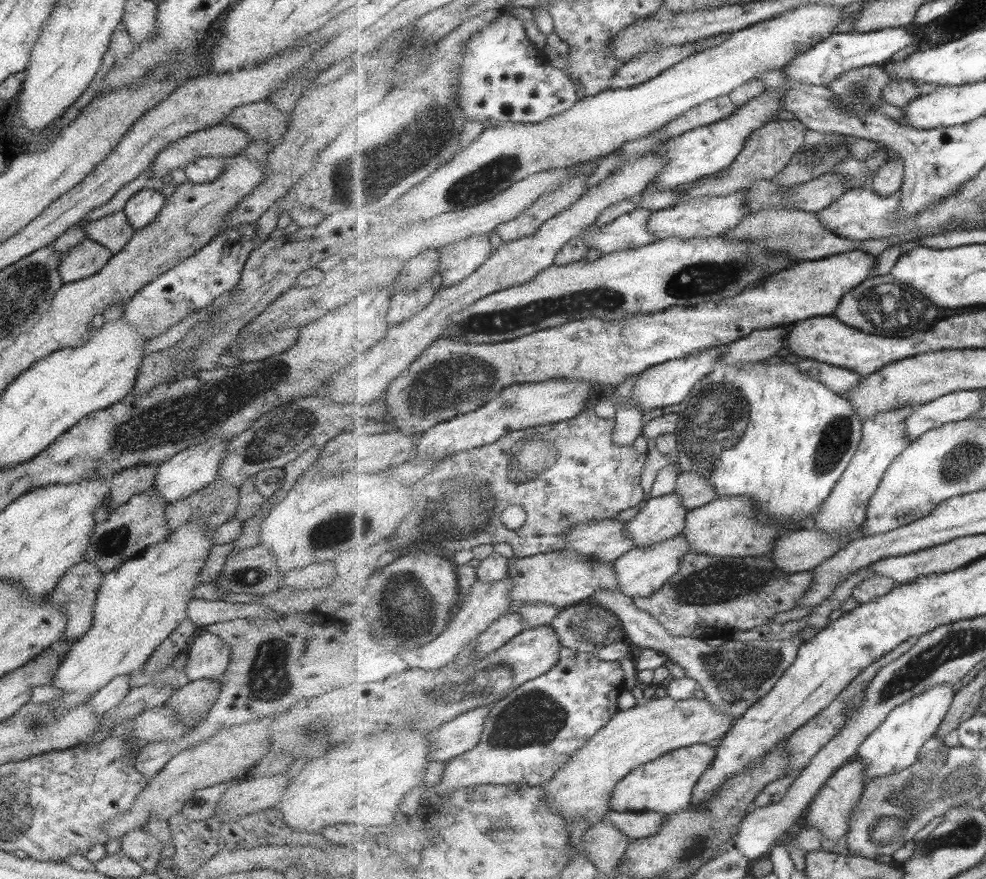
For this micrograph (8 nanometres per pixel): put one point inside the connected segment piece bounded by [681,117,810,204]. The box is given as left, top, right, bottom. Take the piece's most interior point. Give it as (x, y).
(769, 151)

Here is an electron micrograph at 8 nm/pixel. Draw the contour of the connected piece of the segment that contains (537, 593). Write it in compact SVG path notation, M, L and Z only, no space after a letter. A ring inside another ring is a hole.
M616 518L578 524L572 527L565 549L526 558L513 556L509 572L516 582L516 587L512 589L512 600L524 602L524 605L546 602L566 609L589 602L596 596L596 592L602 589L622 592L614 567L618 559L637 547L636 542L628 536L626 527L627 522Z

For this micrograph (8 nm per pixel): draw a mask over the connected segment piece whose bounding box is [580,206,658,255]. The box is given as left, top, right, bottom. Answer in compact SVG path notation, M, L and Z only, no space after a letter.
M640 206L604 227L596 224L588 227L580 238L586 238L590 248L600 250L604 255L644 248L658 240L656 234L650 232L650 219L654 213L656 211Z

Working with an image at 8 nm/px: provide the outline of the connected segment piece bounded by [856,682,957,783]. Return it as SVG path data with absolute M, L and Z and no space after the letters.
M940 684L940 686L934 686L922 694L917 694L898 706L890 713L890 716L884 721L884 724L874 731L860 747L859 753L856 759L866 760L868 762L868 769L866 769L866 780L868 783L876 778L882 778L882 776L890 776L894 772L906 771L911 766L914 766L918 760L920 760L920 752L928 743L928 740L932 740L937 736L942 723L946 720L954 701L956 700L957 688L954 684Z

